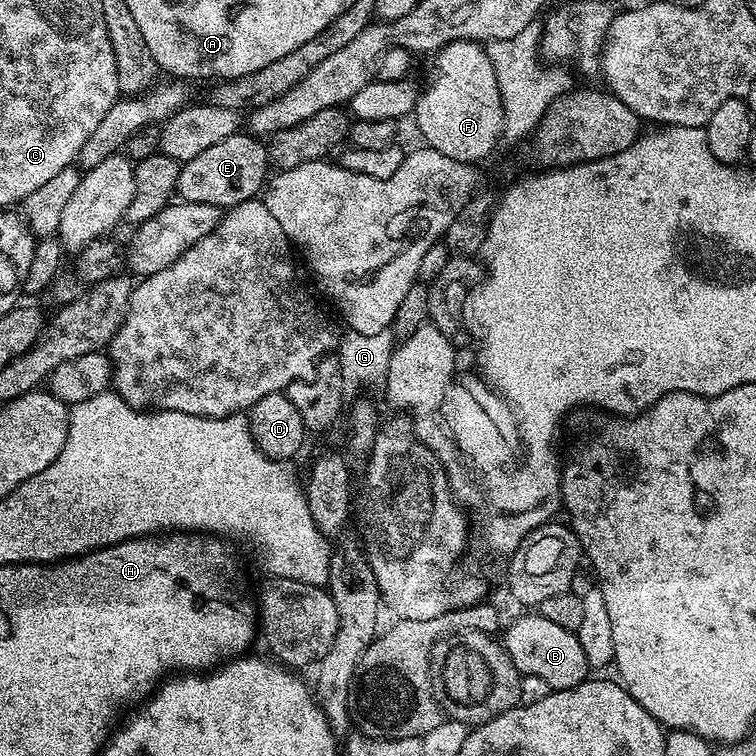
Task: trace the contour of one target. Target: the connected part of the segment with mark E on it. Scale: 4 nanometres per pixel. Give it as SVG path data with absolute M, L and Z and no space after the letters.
M247 131L236 132L230 138L222 138L215 146L202 150L202 154L183 161L176 187L179 199L186 204L213 204L221 210L233 208L261 195L270 171L269 145Z

